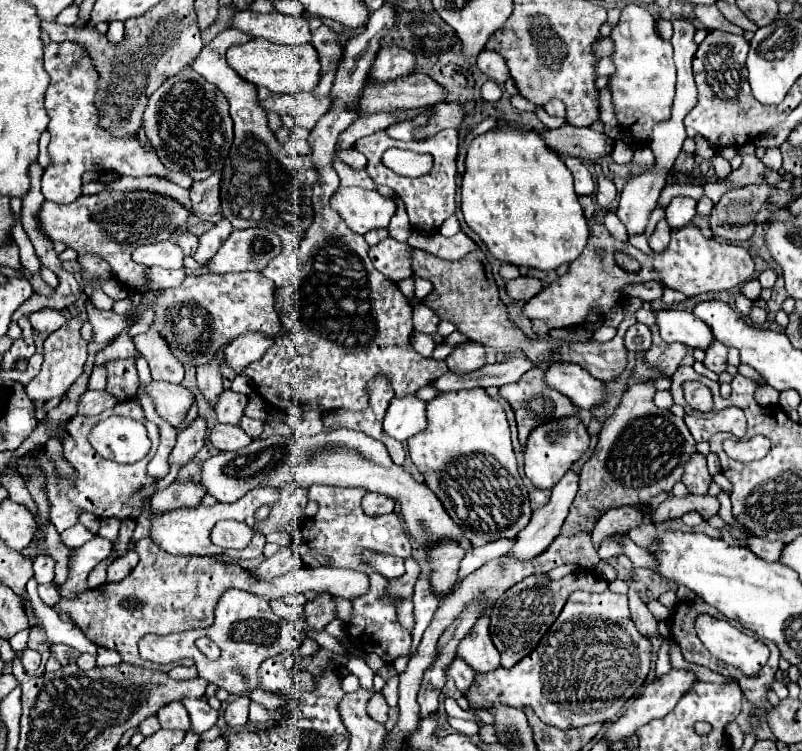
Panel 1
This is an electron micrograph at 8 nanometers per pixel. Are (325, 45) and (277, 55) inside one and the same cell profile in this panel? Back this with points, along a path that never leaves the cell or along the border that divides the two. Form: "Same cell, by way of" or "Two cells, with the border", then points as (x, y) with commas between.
Two cells, with the border (311, 43), (311, 45), (314, 46), (316, 52), (318, 53), (319, 61), (321, 64), (320, 83), (318, 84), (318, 87), (313, 91)

